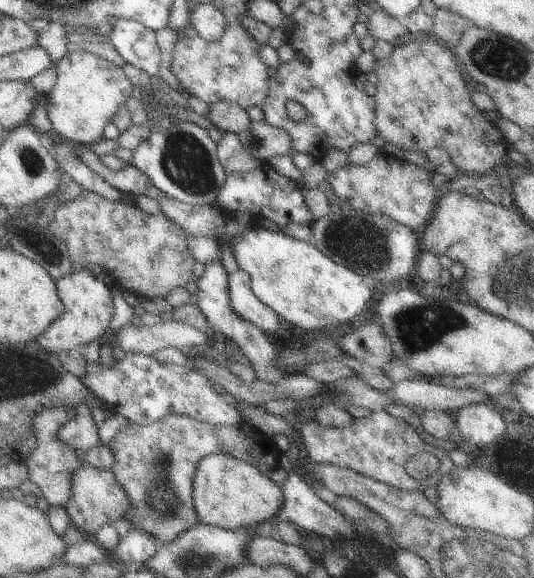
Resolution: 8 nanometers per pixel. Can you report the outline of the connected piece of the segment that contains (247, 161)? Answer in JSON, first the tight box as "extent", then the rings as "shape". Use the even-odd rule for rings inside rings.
{"extent":[217,132,263,173],"shape":[[[223,132],[217,146],[218,159],[227,173],[252,171],[263,164],[261,159],[256,159],[250,151],[244,149],[241,139],[234,132]]]}

